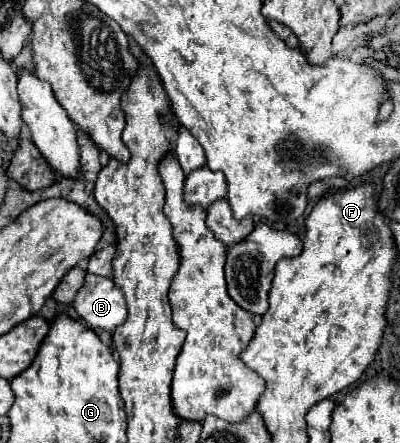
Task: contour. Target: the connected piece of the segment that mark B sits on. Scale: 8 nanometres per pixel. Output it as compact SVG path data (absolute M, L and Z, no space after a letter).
M86 274L86 284L74 298L78 316L90 328L102 328L114 332L118 324L126 320L126 298L112 278Z

